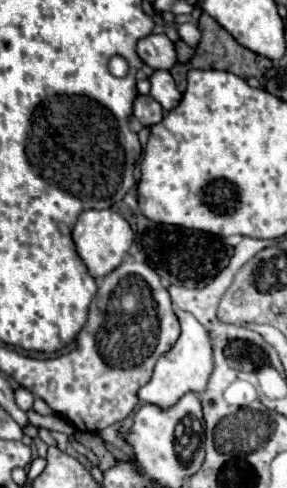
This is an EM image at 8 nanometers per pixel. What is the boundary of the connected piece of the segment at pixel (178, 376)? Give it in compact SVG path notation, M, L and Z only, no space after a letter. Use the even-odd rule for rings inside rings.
M175 310L175 316L181 324L181 336L177 344L157 360L151 380L137 390L137 398L143 404L169 408L177 404L177 400L187 392L203 392L213 372L213 352L211 352L211 340L207 330L197 322L193 314L185 310Z

